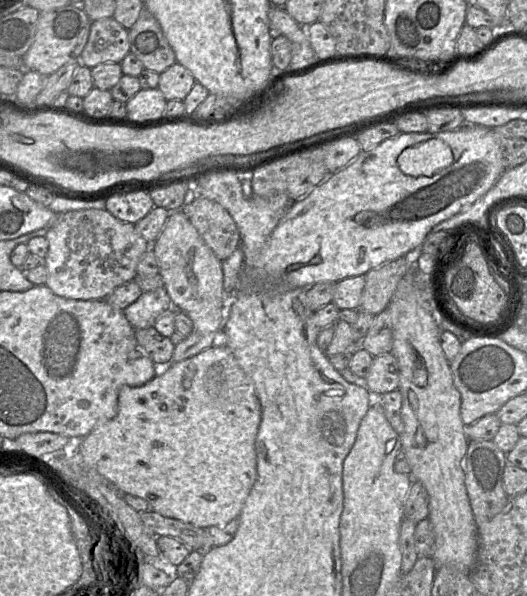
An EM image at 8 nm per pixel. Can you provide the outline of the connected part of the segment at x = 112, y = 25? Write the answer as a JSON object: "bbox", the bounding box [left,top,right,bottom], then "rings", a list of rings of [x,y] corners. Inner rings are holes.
{"bbox":[80,17,129,69],"rings":[[[113,17],[91,21],[80,62],[92,69],[101,63],[121,63],[129,53],[128,30]]]}

